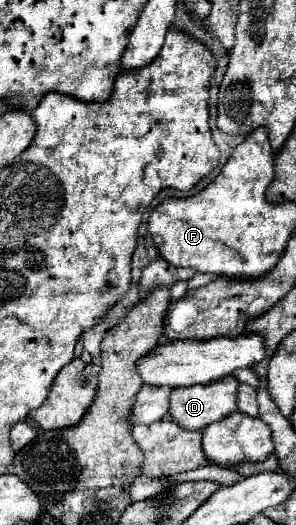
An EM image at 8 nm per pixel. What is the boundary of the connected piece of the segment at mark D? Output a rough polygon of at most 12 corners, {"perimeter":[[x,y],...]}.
{"perimeter":[[238,381],[172,389],[170,417],[188,431],[236,411]]}

